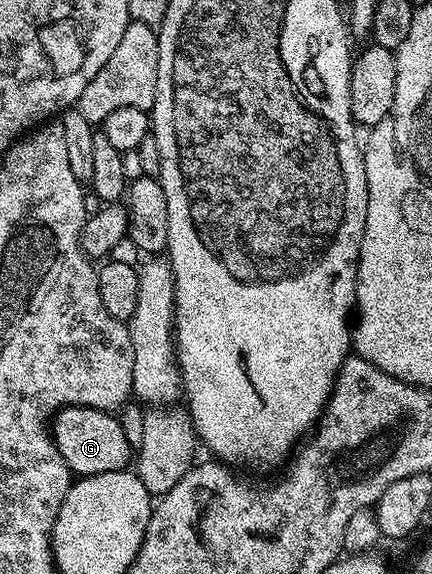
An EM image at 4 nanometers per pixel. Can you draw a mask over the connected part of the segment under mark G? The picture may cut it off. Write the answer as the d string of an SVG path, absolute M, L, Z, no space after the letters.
M65 406L56 411L51 419L50 433L58 452L62 452L62 460L66 460L76 476L127 470L134 458L134 447L122 433L119 417L106 410L95 410L89 406Z

